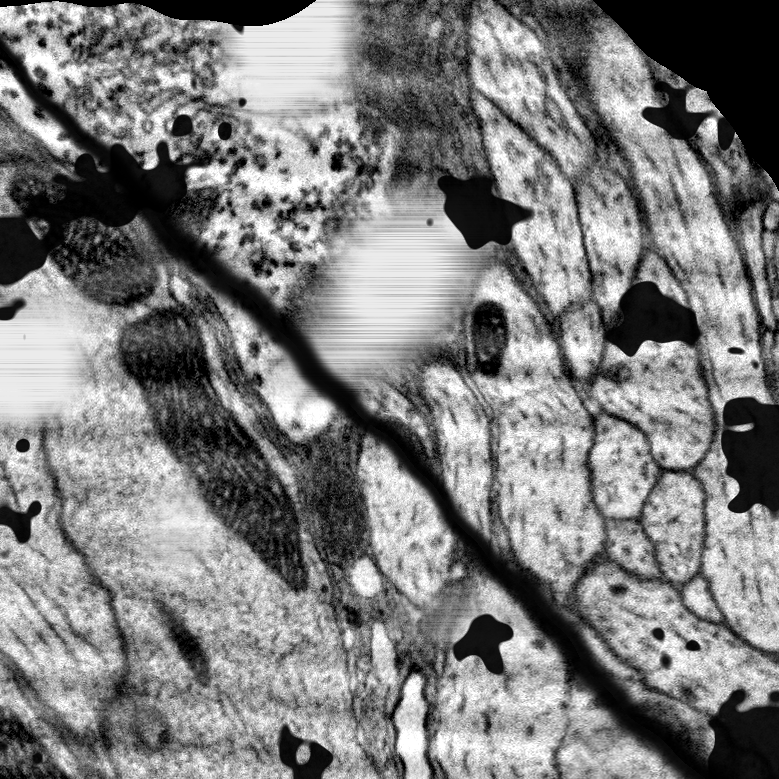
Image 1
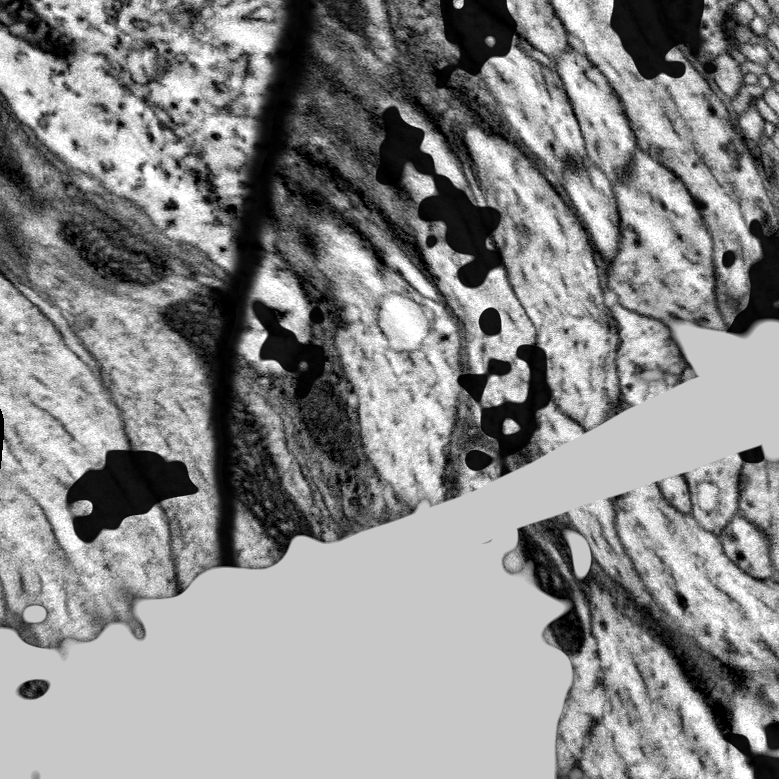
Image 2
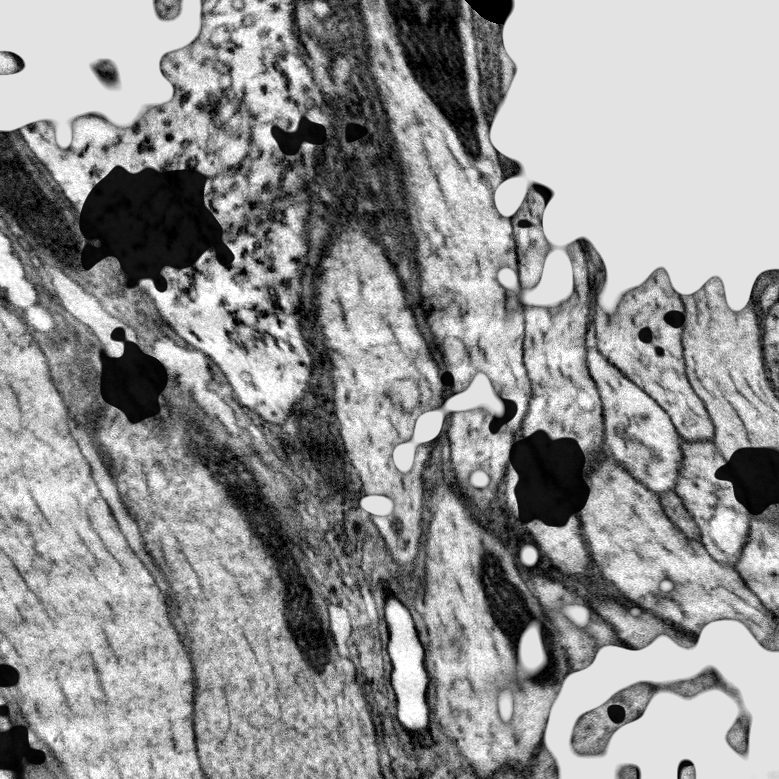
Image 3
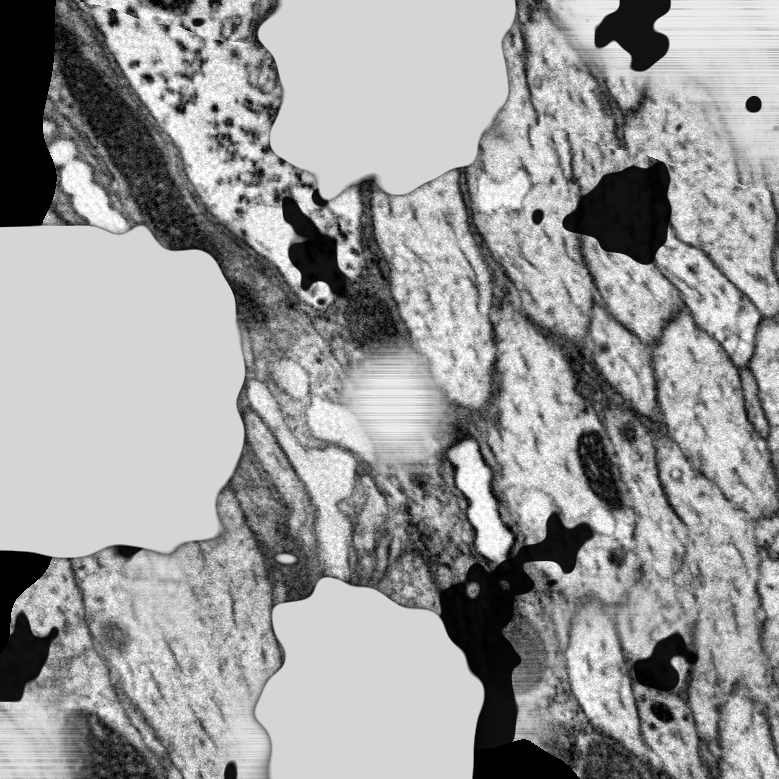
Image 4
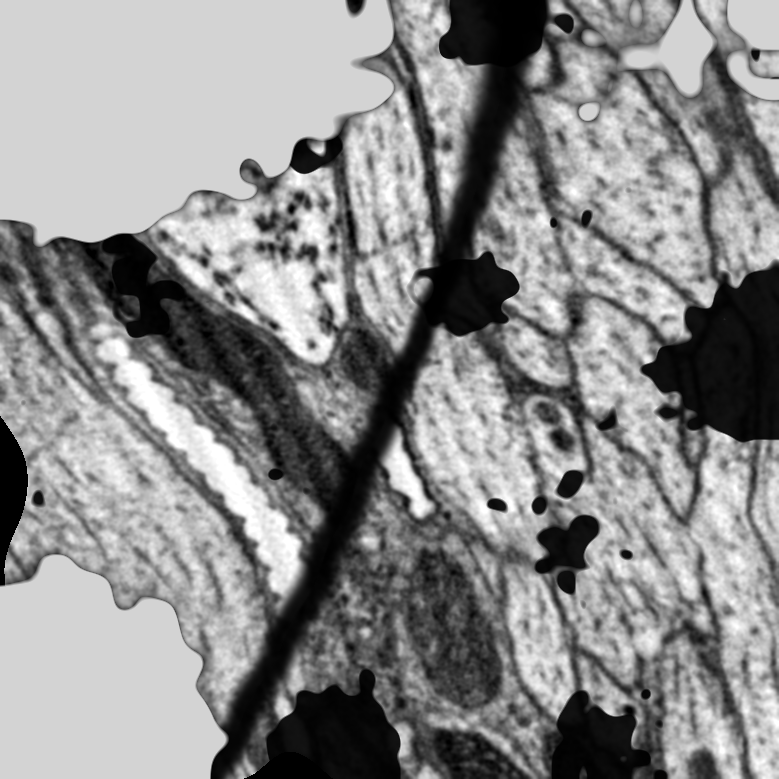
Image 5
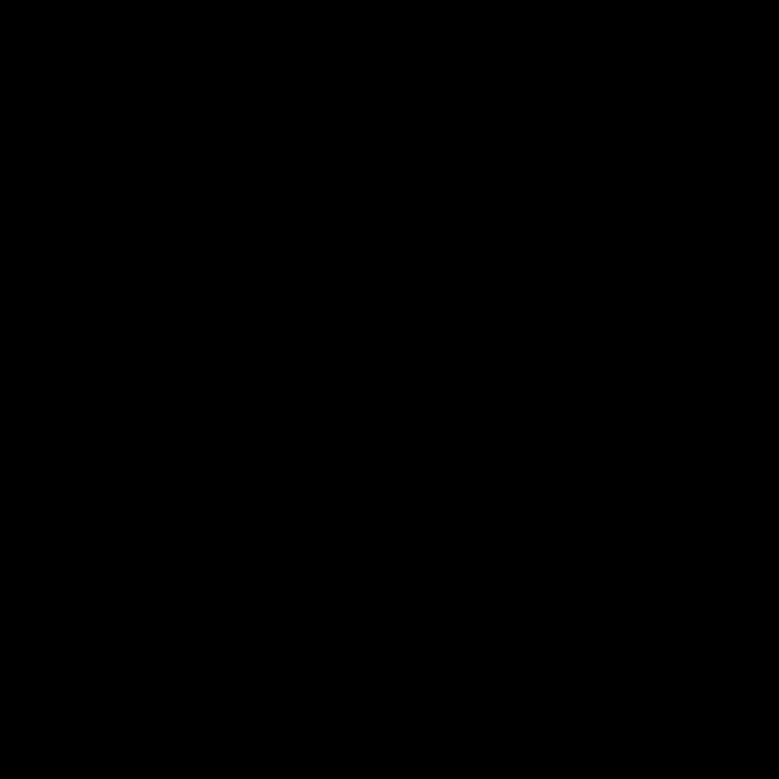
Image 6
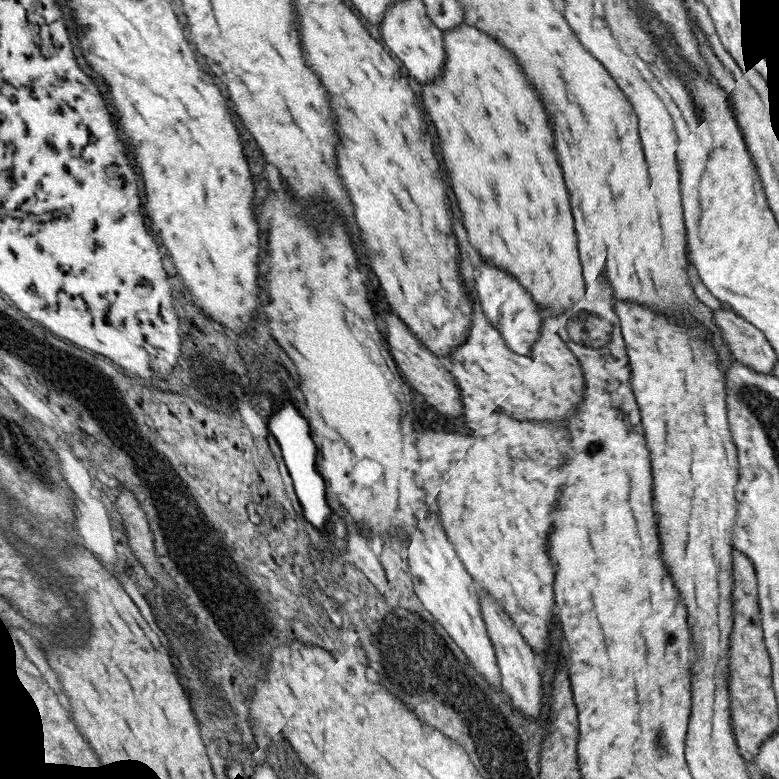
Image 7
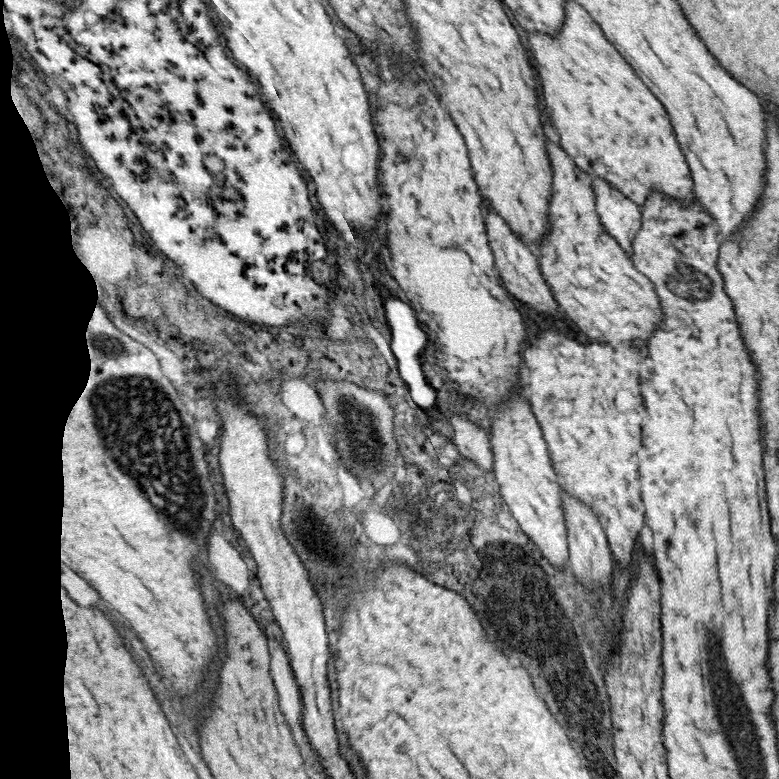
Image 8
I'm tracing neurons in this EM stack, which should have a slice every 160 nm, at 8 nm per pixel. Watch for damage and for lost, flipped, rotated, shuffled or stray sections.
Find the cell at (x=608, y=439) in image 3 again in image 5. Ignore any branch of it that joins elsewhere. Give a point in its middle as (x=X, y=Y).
(x=602, y=272)

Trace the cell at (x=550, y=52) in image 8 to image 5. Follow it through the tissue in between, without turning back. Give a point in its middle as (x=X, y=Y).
(x=622, y=163)

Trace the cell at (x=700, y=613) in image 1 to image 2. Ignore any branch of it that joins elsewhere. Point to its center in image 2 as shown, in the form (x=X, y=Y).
(x=741, y=542)

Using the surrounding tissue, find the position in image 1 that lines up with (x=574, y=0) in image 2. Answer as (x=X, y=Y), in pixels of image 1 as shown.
(x=559, y=59)

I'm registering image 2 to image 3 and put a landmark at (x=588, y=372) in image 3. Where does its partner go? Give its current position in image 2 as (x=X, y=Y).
(x=590, y=306)

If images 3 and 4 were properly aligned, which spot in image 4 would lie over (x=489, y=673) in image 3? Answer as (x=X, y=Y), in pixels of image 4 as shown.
(x=590, y=551)

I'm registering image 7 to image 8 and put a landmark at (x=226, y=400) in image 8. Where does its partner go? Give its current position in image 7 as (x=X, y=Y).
(x=88, y=424)

